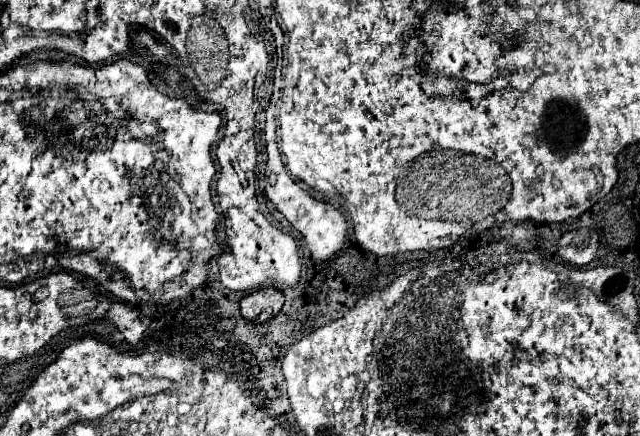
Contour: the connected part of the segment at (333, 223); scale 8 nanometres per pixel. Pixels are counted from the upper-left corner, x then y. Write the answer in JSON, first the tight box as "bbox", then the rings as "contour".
{"bbox":[264,145,348,259],"contour":[[[268,145],[266,150],[268,151],[268,160],[266,163],[266,187],[264,187],[264,191],[266,191],[268,199],[270,199],[270,203],[276,207],[276,211],[280,211],[288,219],[288,223],[292,227],[296,227],[302,233],[312,257],[328,259],[330,255],[334,255],[336,251],[340,251],[344,247],[344,237],[346,237],[346,231],[348,231],[344,215],[338,209],[334,209],[332,205],[316,201],[296,181],[292,181],[292,177],[284,169],[279,147]]]}

